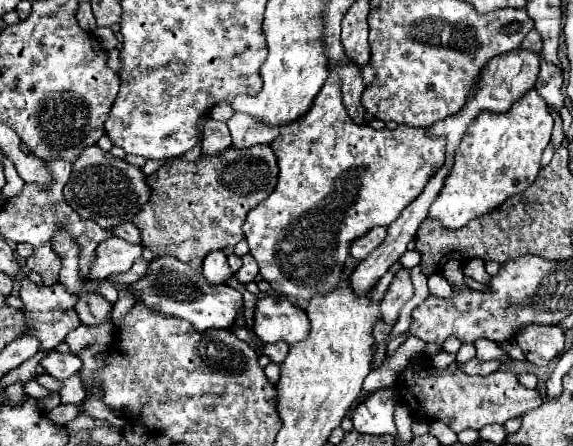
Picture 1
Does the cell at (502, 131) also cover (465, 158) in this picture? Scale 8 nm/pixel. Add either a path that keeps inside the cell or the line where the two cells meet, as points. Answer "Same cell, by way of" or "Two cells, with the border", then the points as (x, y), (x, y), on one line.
Same cell, by way of (469, 160)

